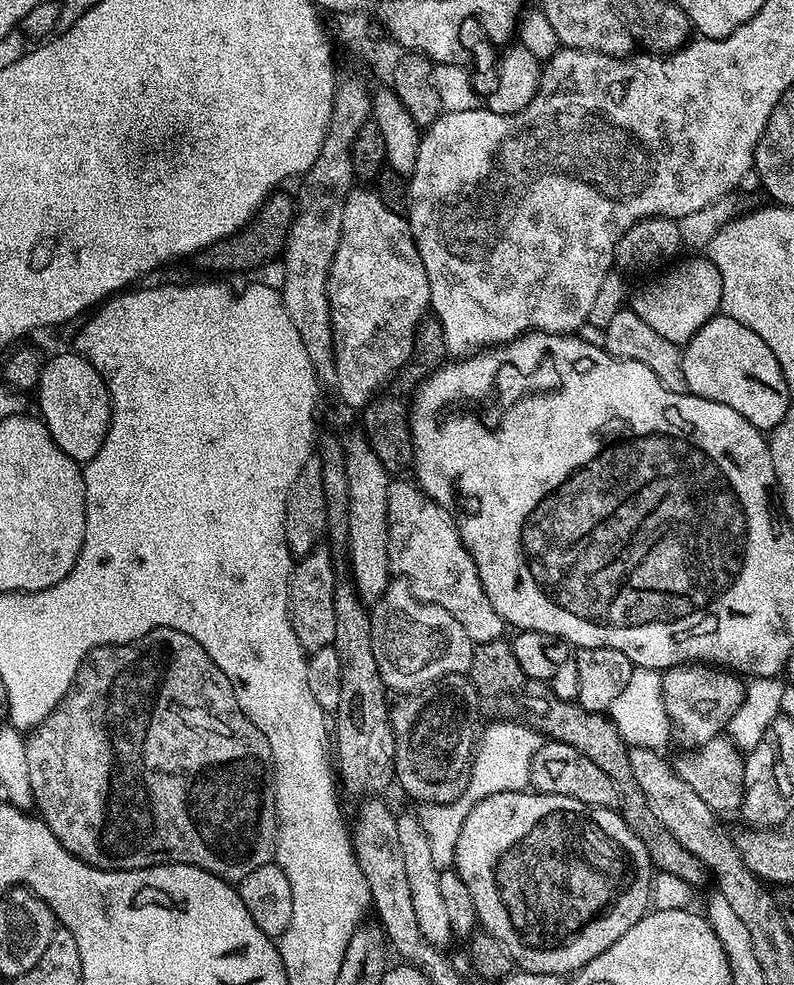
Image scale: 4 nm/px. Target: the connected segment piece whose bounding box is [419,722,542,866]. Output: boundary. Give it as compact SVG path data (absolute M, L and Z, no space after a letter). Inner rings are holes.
M492 722L483 729L476 755L470 765L472 781L467 781L463 794L449 804L427 805L424 812L419 813L422 826L432 843L437 864L448 866L455 861L459 835L462 834L466 818L476 804L499 792L523 792L531 785L532 759L538 754L541 745L540 733L525 724Z

